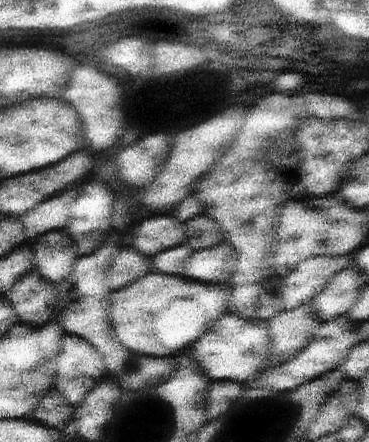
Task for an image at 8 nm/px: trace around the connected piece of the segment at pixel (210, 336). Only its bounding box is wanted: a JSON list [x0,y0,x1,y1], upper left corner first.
[185,311,270,384]

